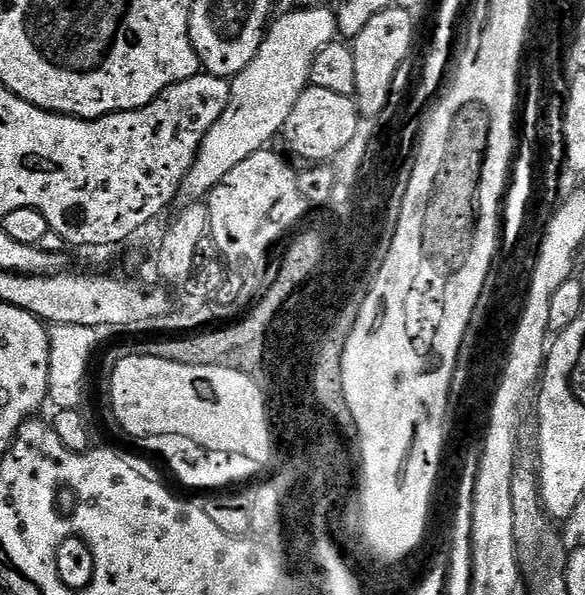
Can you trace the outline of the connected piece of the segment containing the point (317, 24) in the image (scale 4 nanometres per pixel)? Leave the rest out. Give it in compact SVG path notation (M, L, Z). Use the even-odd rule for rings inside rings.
M300 8L297 12L288 12L285 16L277 15L271 21L270 27L264 37L258 54L237 76L231 77L232 101L228 103L228 109L214 122L214 126L206 134L202 146L198 150L196 160L192 163L192 169L188 171L188 177L184 179L183 195L193 201L200 202L208 197L213 190L238 166L238 162L246 162L250 154L261 151L271 142L275 136L279 137L284 131L284 123L290 118L294 106L305 88L309 87L312 79L312 63L314 58L327 44L337 39L336 13L332 8Z

